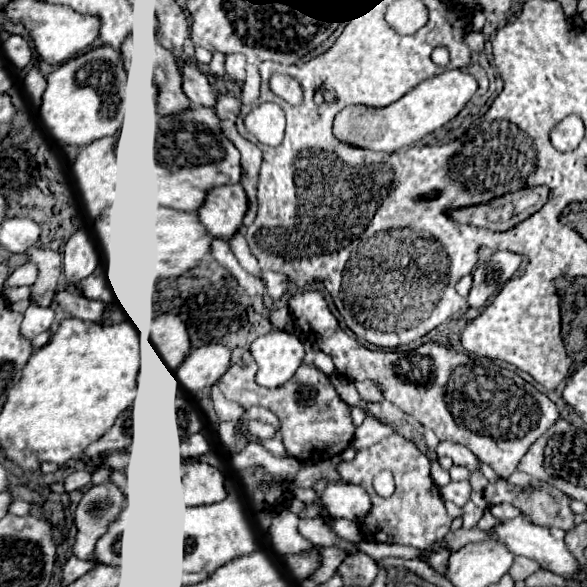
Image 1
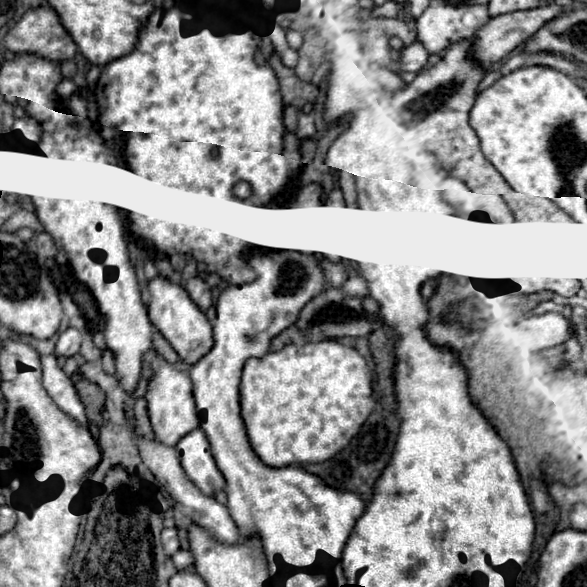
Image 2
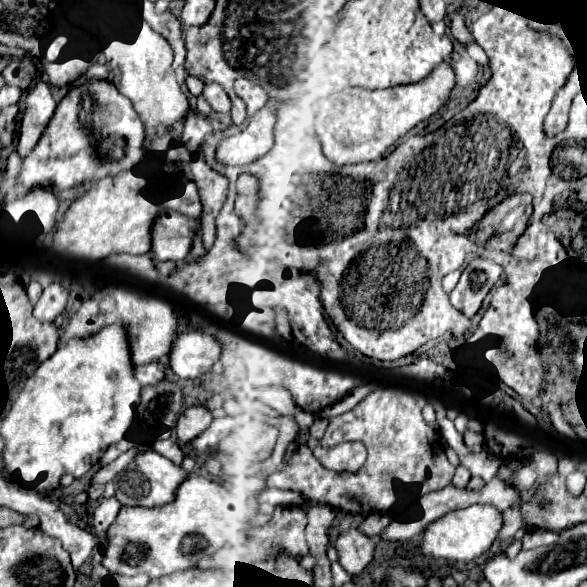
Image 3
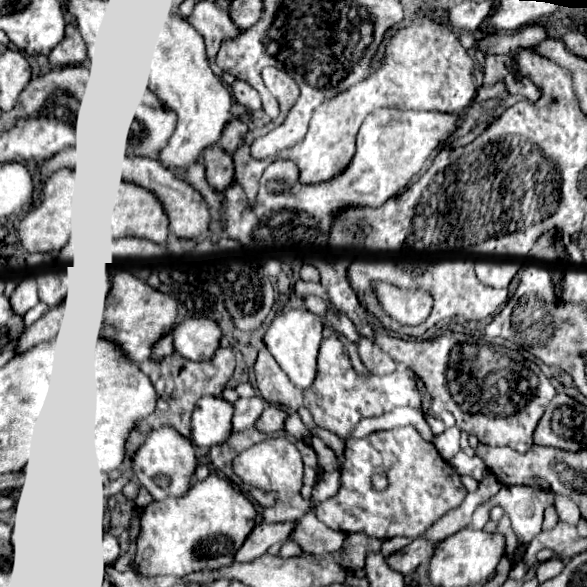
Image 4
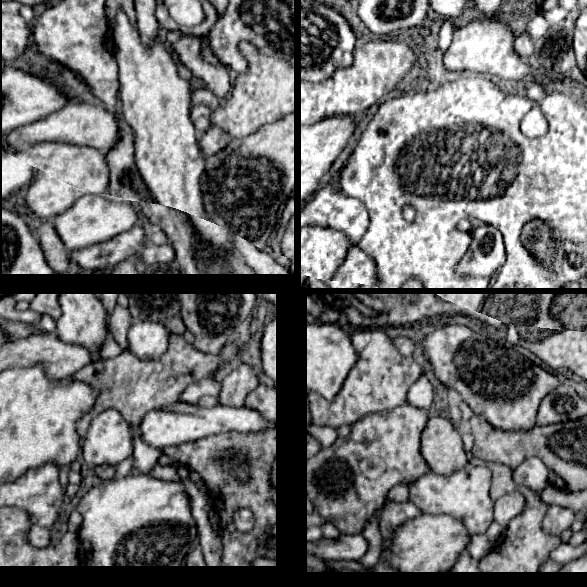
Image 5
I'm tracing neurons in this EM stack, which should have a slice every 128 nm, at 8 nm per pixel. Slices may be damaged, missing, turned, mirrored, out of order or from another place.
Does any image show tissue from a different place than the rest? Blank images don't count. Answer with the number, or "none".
2

